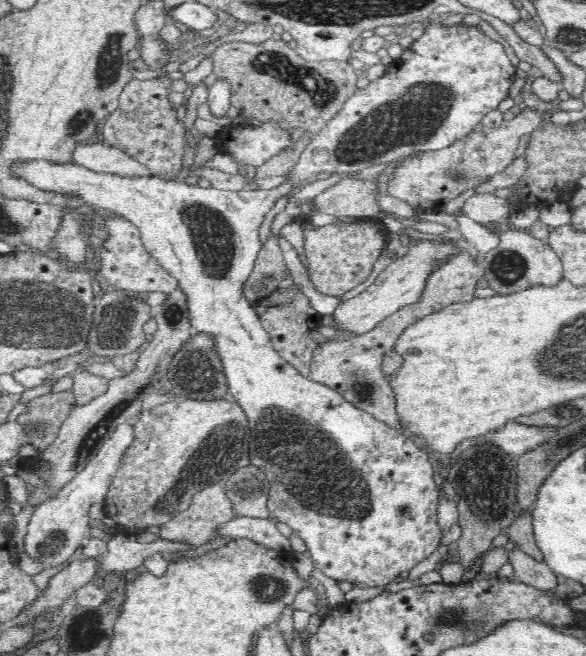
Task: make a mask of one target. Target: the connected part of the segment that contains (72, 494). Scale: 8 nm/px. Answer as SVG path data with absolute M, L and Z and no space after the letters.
M132 417L118 422L102 441L100 451L92 456L92 460L74 473L74 476L54 493L54 497L34 506L22 534L22 554L26 554L36 564L50 567L65 562L79 548L81 541L88 536L88 513L91 505L103 503L110 481L116 474L126 450L137 438L136 420L137 417Z

